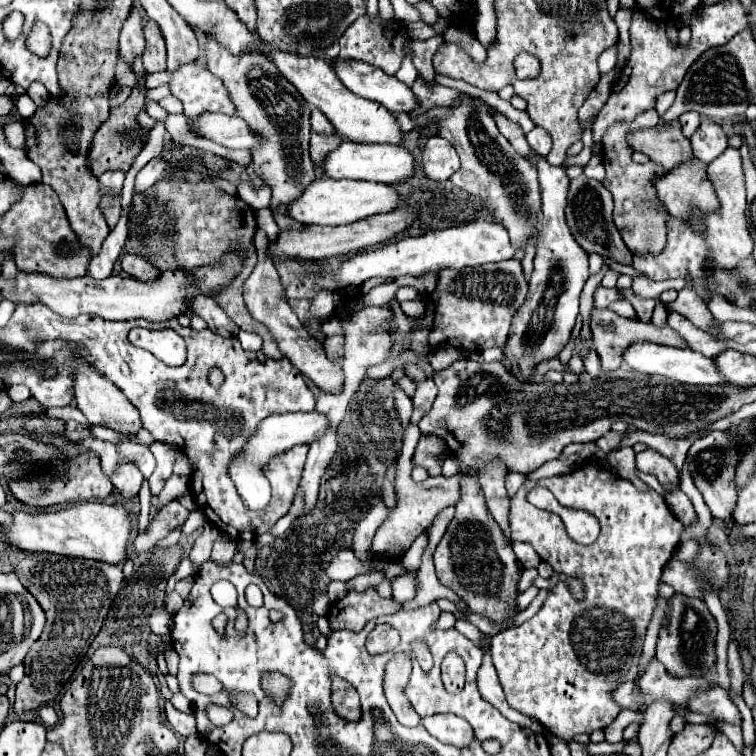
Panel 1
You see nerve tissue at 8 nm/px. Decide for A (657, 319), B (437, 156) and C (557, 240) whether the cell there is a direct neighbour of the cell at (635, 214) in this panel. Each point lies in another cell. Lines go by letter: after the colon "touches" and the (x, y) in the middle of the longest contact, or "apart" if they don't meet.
A: apart
B: apart
C: apart

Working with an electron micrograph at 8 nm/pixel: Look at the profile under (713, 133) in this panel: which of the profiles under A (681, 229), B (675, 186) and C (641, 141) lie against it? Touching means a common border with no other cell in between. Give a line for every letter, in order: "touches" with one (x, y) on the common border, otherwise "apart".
A: touches (718, 156)
B: touches (700, 160)
C: touches (691, 147)

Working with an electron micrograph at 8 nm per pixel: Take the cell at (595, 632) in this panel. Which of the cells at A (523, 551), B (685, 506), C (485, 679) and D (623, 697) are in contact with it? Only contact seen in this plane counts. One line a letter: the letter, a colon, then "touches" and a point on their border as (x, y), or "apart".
A: touches (531, 544)
B: touches (673, 513)
C: touches (505, 693)
D: touches (617, 687)

